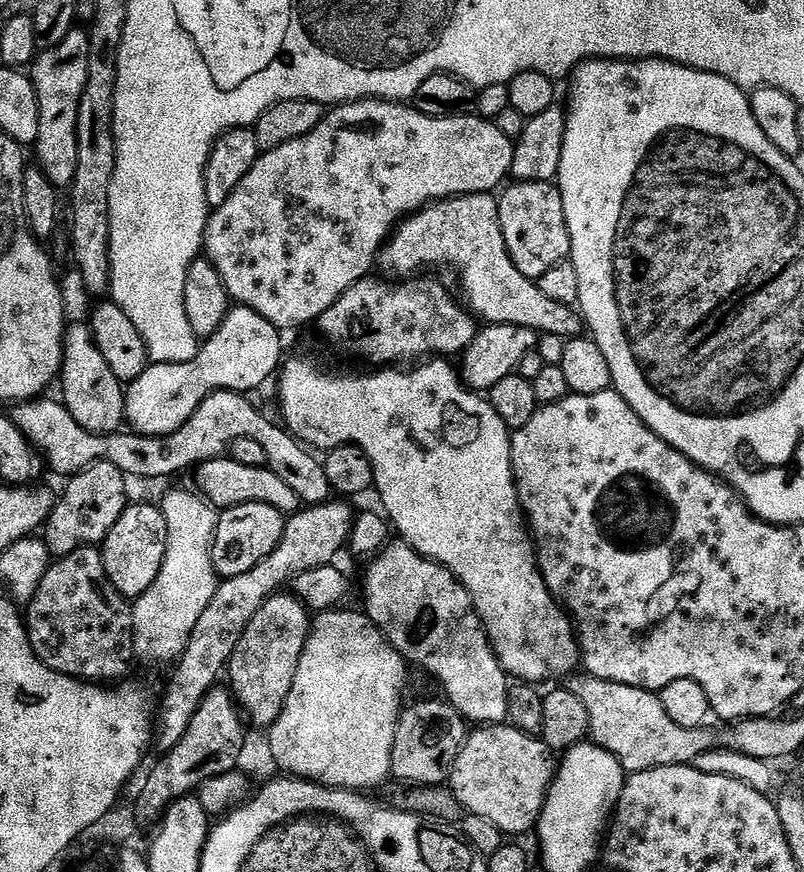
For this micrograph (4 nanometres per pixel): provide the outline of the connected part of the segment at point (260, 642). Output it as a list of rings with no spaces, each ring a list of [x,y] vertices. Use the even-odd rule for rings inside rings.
[[[283,595],[272,596],[262,610],[254,614],[250,626],[246,626],[246,634],[242,634],[238,646],[234,646],[234,654],[226,669],[227,683],[241,713],[263,730],[271,729],[286,706],[286,698],[290,698],[294,674],[298,674],[298,662],[310,631],[310,613],[300,597]]]

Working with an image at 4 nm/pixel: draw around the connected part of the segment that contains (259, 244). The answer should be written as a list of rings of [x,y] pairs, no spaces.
[[[350,100],[347,104],[335,105],[325,115],[322,122],[318,122],[318,126],[314,126],[314,130],[310,130],[310,134],[306,134],[302,138],[294,138],[294,142],[286,142],[286,146],[278,146],[274,150],[263,153],[260,159],[257,160],[254,167],[250,170],[250,174],[246,174],[246,178],[242,178],[242,182],[238,182],[238,190],[234,190],[234,194],[230,194],[230,198],[226,198],[226,202],[222,202],[222,206],[218,206],[208,217],[208,229],[204,231],[204,247],[203,251],[206,253],[206,259],[214,265],[218,270],[218,274],[222,278],[222,282],[226,286],[229,297],[239,307],[249,308],[254,310],[258,314],[262,314],[262,318],[269,320],[275,328],[281,330],[287,330],[287,328],[300,328],[303,324],[319,321],[320,315],[326,310],[330,310],[330,306],[334,306],[334,302],[338,302],[338,298],[346,290],[350,290],[350,286],[354,286],[359,280],[365,279],[369,275],[368,272],[372,268],[372,263],[377,263],[378,257],[381,255],[382,249],[385,244],[388,243],[394,229],[399,225],[400,221],[411,216],[414,212],[419,212],[421,208],[427,208],[430,204],[435,204],[437,200],[450,200],[454,196],[471,196],[474,192],[492,192],[499,189],[501,185],[509,179],[512,163],[514,162],[514,150],[516,149],[514,141],[510,138],[506,138],[506,134],[502,134],[502,130],[498,130],[498,126],[495,122],[490,120],[483,120],[478,115],[471,116],[451,116],[450,118],[434,118],[433,116],[427,116],[422,114],[416,109],[415,106],[409,106],[404,102],[397,102],[394,100]]]

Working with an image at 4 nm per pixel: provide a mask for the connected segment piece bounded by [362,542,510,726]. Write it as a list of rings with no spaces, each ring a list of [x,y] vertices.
[[[403,542],[385,544],[384,549],[371,557],[367,564],[362,608],[369,621],[380,629],[380,633],[387,638],[395,652],[413,669],[421,668],[426,675],[433,676],[440,683],[441,690],[445,692],[441,693],[448,703],[456,707],[458,714],[469,725],[491,726],[505,723],[508,720],[510,677],[492,649],[488,632],[480,621],[470,594],[452,571],[436,560],[428,560]]]

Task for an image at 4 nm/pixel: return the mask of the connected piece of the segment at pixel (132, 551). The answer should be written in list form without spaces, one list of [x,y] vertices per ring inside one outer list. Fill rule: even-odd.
[[[132,502],[124,509],[122,518],[114,522],[110,534],[104,539],[102,551],[108,580],[125,600],[135,602],[154,586],[154,578],[158,578],[166,558],[167,541],[168,527],[163,507]]]

